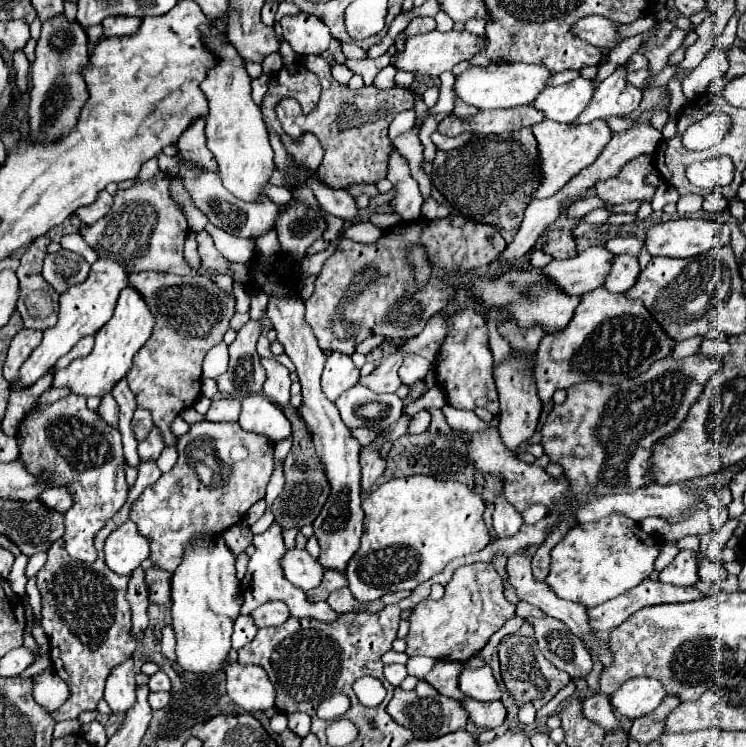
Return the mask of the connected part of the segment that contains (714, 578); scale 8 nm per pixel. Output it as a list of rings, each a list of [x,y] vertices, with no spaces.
[[[700,560],[698,562],[698,576],[700,576],[700,580],[718,586],[727,579],[728,573],[720,564],[714,564],[714,562],[708,562],[708,560]]]

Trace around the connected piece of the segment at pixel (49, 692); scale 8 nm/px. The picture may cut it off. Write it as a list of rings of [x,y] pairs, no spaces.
[[[52,668],[34,676],[34,700],[46,712],[58,710],[66,698],[68,698],[68,686],[60,676],[56,676],[56,672],[52,672]]]

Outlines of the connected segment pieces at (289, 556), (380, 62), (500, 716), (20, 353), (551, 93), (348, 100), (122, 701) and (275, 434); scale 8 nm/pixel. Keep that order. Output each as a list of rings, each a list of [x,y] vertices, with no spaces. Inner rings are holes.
[[[288,550],[282,560],[284,576],[304,592],[320,586],[322,576],[324,576],[324,566],[312,558],[306,550]]]
[[[384,54],[384,56],[374,58],[374,60],[358,60],[358,62],[354,62],[354,60],[344,60],[344,62],[340,62],[340,64],[344,64],[346,68],[350,68],[352,72],[360,74],[360,76],[364,78],[364,84],[370,84],[370,82],[376,78],[376,74],[378,74],[384,66],[390,64],[390,56]]]
[[[466,698],[462,704],[468,710],[470,720],[482,728],[496,728],[506,718],[506,708],[502,702],[478,702],[478,700]]]
[[[28,328],[20,330],[20,334],[12,338],[8,358],[4,364],[4,378],[10,384],[18,380],[20,366],[24,364],[24,360],[30,358],[32,350],[36,350],[40,346],[40,342],[42,342],[42,332],[40,330],[28,330]]]
[[[580,76],[558,88],[546,88],[546,92],[538,96],[534,106],[540,108],[550,120],[572,122],[590,104],[594,90],[596,90],[596,80]]]
[[[306,56],[306,68],[318,74],[322,84],[322,96],[314,112],[304,114],[299,103],[293,98],[282,100],[278,104],[278,118],[286,134],[294,140],[300,134],[312,132],[322,148],[324,158],[320,164],[320,178],[330,188],[346,188],[352,184],[376,184],[386,178],[388,170],[388,152],[392,150],[392,142],[388,138],[388,126],[394,116],[402,110],[414,106],[412,94],[402,88],[376,88],[374,84],[362,86],[358,90],[340,84],[330,74],[330,64],[322,56]]]
[[[132,658],[116,666],[110,676],[106,678],[104,700],[108,702],[112,714],[126,714],[136,702],[136,688],[134,688],[134,668]]]
[[[262,394],[246,396],[242,400],[242,412],[238,424],[248,432],[268,436],[274,442],[290,436],[288,418],[272,400],[268,400]]]

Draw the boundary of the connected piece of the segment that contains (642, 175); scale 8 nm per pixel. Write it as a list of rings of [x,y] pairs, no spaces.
[[[644,155],[628,162],[616,178],[596,184],[596,194],[606,206],[618,206],[628,200],[652,200],[656,186],[646,182],[646,176],[654,170],[650,156]]]

